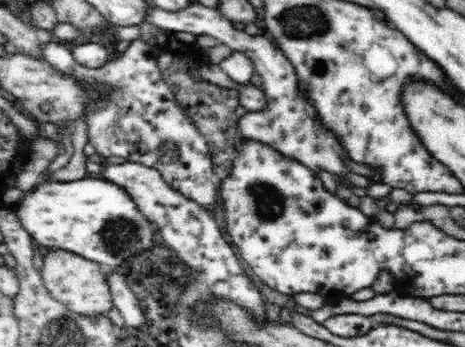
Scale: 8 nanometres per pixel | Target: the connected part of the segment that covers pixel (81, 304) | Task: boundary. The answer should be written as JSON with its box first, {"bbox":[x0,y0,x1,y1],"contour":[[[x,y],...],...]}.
{"bbox":[40,249,112,316],"contour":[[[55,249],[42,251],[43,265],[40,269],[45,287],[54,300],[60,301],[68,310],[84,316],[107,315],[112,306],[110,286],[100,266],[92,260],[84,260],[73,252]]]}

